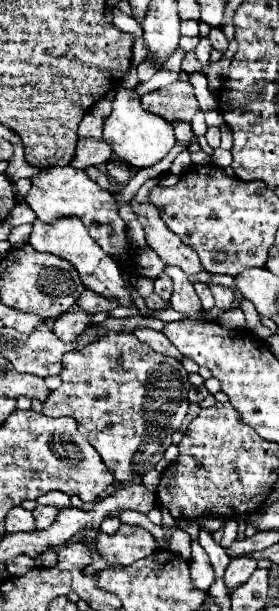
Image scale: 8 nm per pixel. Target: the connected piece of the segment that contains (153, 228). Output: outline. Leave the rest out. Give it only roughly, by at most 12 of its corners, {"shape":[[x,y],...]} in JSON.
{"shape":[[146,180],[130,202],[146,242],[164,264],[188,276],[204,270],[198,254],[166,228],[146,192]]}

